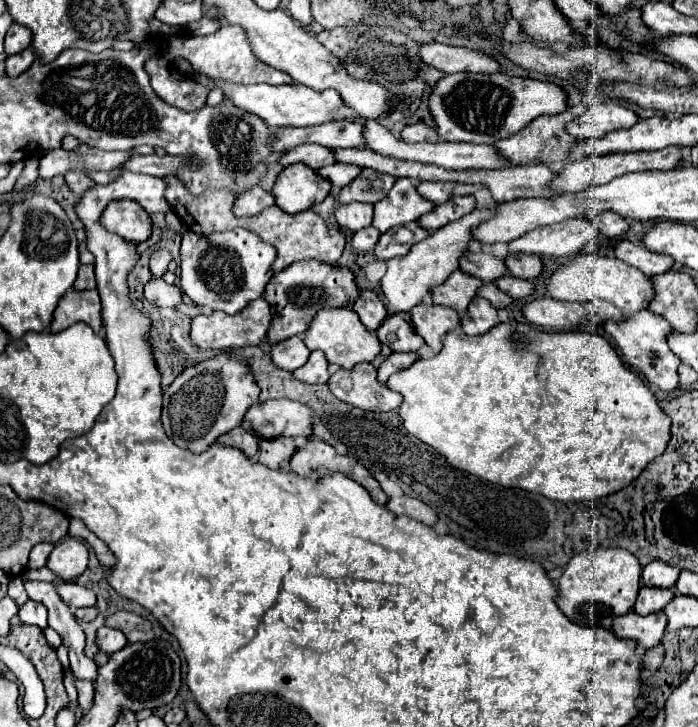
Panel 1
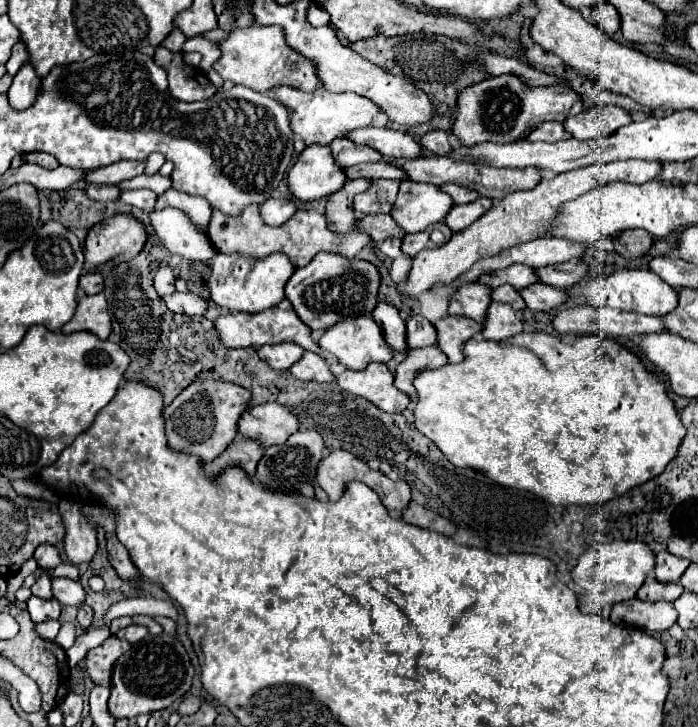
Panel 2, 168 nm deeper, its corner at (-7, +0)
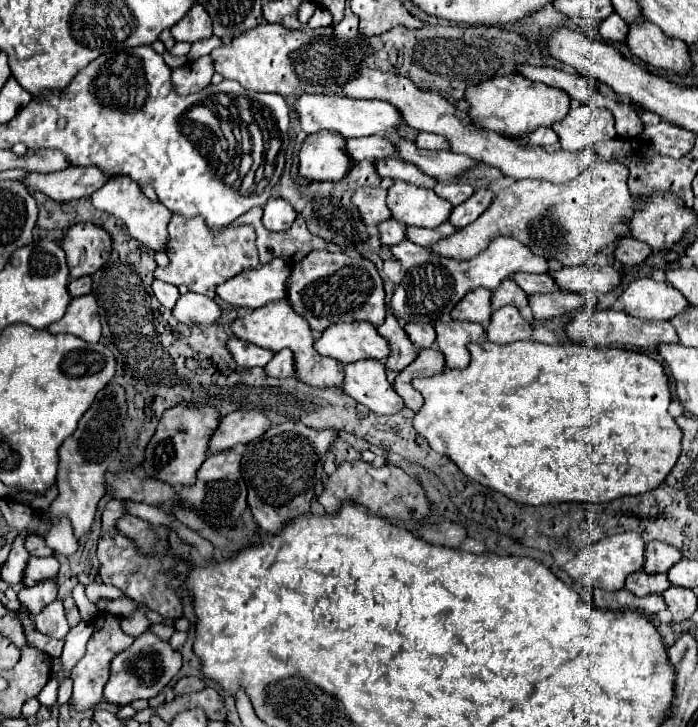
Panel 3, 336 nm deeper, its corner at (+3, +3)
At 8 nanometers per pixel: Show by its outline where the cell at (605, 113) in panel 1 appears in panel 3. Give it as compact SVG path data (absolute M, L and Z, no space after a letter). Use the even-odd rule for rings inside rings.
M572 105L568 115L554 123L552 129L560 137L560 147L564 151L580 151L590 143L606 141L616 137L614 117L610 109Z

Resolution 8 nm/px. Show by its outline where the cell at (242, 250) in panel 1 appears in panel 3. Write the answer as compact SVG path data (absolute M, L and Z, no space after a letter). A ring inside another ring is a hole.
M272 259L268 265L242 271L240 275L218 285L216 293L230 305L258 309L270 301L286 297L286 281L290 271L292 269L288 263Z

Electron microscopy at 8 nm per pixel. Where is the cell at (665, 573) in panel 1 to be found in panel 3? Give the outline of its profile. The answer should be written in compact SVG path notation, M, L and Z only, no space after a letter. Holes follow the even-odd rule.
M652 541L646 545L646 561L644 571L646 573L668 573L668 569L682 559L682 553L666 543Z

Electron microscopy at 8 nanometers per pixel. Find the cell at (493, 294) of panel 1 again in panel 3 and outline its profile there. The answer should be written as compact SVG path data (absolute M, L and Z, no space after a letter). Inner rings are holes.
M506 279L498 291L494 291L492 295L492 309L500 309L500 307L506 307L506 305L514 305L518 309L526 307L528 305L528 295L512 281L512 279Z

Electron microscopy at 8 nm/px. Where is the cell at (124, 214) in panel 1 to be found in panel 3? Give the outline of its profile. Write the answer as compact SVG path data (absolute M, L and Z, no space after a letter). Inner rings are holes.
M76 223L66 229L60 247L66 253L70 279L78 279L96 273L108 261L112 239L104 229L92 223Z

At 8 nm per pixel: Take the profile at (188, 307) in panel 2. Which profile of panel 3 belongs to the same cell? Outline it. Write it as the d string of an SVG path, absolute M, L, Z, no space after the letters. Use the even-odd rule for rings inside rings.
M188 291L178 299L172 315L186 325L212 325L218 323L222 309L214 299Z

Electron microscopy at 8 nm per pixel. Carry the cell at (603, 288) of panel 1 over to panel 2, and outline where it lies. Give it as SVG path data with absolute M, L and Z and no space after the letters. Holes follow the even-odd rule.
M620 268L612 272L612 276L598 274L588 280L588 302L590 306L610 306L648 316L664 316L678 306L678 296L672 286L646 268Z

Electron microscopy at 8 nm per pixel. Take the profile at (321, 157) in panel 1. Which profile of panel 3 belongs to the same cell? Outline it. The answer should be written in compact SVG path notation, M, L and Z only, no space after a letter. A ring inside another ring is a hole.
M370 135L346 141L346 151L354 161L386 159L396 155L396 145L386 135Z

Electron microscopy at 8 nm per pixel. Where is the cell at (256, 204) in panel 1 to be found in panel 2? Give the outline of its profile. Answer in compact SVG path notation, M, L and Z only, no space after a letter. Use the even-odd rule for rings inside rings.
M270 198L266 200L266 204L260 206L260 212L266 224L280 226L296 212L296 204L292 198Z

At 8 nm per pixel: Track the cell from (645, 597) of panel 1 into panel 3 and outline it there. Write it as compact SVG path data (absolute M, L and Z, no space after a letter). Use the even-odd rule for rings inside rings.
M636 571L626 577L626 589L638 597L644 597L650 593L664 593L668 587L670 587L670 581L668 581L668 575L664 573L648 575L644 571Z

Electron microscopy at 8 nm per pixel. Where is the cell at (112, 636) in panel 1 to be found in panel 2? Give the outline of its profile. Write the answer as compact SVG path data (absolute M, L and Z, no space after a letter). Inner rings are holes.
M132 624L132 626L124 628L122 632L118 632L116 636L118 636L120 640L128 640L130 644L134 644L134 642L140 642L140 640L142 640L146 634L148 634L148 628L146 628L146 626L138 626L138 624Z

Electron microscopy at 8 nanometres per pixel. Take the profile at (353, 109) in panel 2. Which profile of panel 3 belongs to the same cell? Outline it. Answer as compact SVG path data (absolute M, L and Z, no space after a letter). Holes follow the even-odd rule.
M300 95L296 101L296 113L300 115L300 127L306 133L316 133L322 129L338 131L344 137L364 137L376 133L396 131L402 125L400 111L384 101L364 101L364 99L350 99L344 95Z

